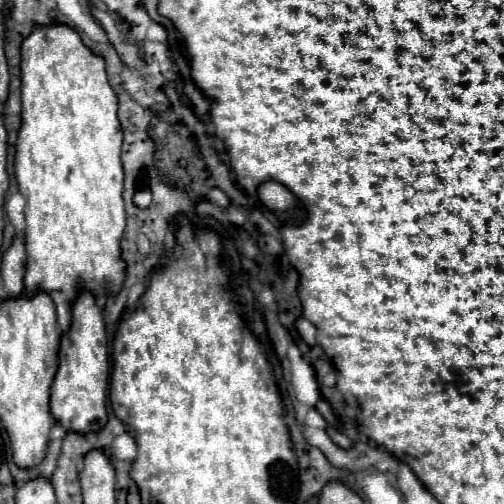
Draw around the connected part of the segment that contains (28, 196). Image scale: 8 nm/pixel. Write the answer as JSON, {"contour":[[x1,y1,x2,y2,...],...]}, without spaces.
{"contour":[[50,23,50,25,36,25,32,29,32,33,22,41,21,45,21,61,20,61,20,77,21,77,21,126,18,131,18,141,16,141,16,157,14,157,14,173,16,173,16,181,20,187,22,197,26,199,26,233,24,233,24,241,26,241,26,275,24,275,24,289,26,293,34,293,36,289,46,291,52,301,56,303,56,313,58,313,58,325,62,331,68,331,70,325,70,309,72,309,72,301,78,293,78,289,90,289,90,291,98,291,100,287,104,291,112,291,118,293,122,279,124,279,124,271,126,265,120,259,120,239,122,239,122,231,126,225,126,213,124,213,124,199,122,199,122,187,124,187,124,171,122,171,122,163,120,163,120,147,122,147,122,127,120,121,116,117,116,109,118,109,118,97,114,93,114,89,108,83,106,77,106,67,104,67,104,57,96,55,92,49,88,49,78,31,70,25,64,23]]}

